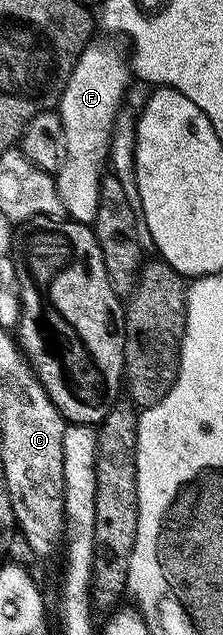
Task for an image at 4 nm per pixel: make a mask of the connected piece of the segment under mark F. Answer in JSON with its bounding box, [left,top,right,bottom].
[54,40,129,224]

